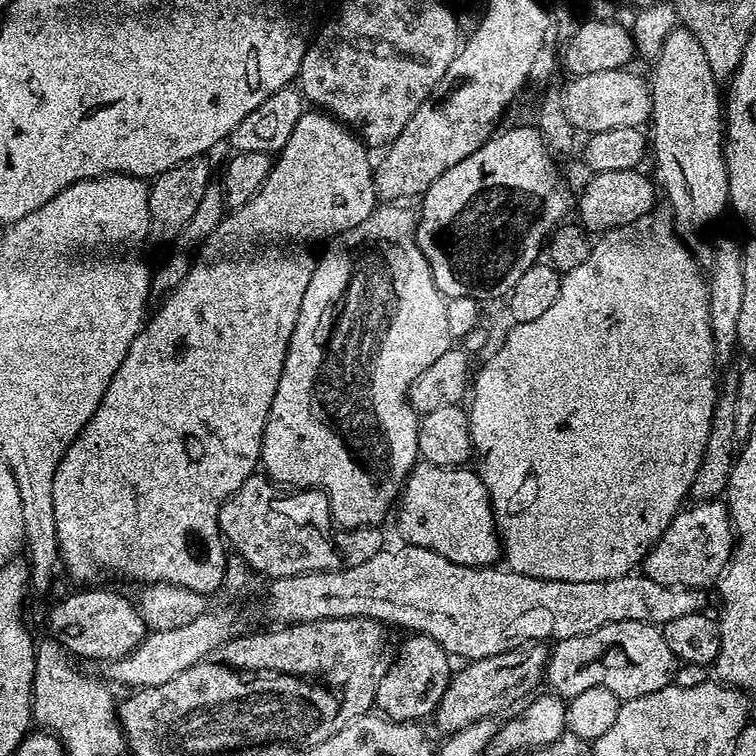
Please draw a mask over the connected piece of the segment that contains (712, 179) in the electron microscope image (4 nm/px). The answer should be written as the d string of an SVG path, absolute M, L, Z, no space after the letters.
M688 28L672 29L666 42L662 42L662 50L654 58L654 64L656 69L650 75L650 152L653 157L656 155L654 176L663 195L664 192L668 195L676 235L692 246L700 231L710 227L723 214L724 208L726 212L729 207L722 92L716 89L718 82L710 70L710 62L706 62L706 53Z

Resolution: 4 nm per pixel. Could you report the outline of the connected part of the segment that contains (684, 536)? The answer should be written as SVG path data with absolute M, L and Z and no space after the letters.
M719 499L700 502L697 508L681 510L670 522L656 543L648 550L642 561L643 575L654 582L662 582L675 588L707 589L707 584L715 585L728 567L734 547L732 514L727 503Z

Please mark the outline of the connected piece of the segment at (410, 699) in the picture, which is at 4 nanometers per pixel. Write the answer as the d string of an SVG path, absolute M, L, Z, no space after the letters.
M412 634L400 644L396 657L388 669L376 681L375 711L390 720L405 722L424 722L424 719L435 713L438 702L442 702L442 694L446 694L446 686L450 686L454 671L453 661L446 649L434 638Z

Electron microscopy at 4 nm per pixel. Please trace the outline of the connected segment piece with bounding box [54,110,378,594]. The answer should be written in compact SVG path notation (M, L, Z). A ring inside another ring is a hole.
M319 110L305 111L304 115L298 118L298 126L294 126L294 134L290 134L286 146L275 157L270 174L266 178L266 182L256 191L254 198L250 198L250 202L246 202L240 208L231 209L231 211L225 215L223 222L221 222L221 224L204 239L198 255L191 263L189 263L186 278L174 289L174 291L167 293L167 295L163 297L164 305L162 305L153 316L151 313L151 315L147 317L146 323L141 327L140 333L134 338L134 342L130 342L130 350L126 354L126 358L122 358L122 366L118 366L118 370L110 382L110 386L106 386L106 394L102 394L102 402L98 406L98 410L94 410L90 422L86 422L86 426L76 436L74 443L66 450L66 454L58 462L58 470L54 474L54 522L56 523L56 545L60 548L60 563L63 571L68 571L74 579L92 580L88 582L96 582L99 581L96 579L98 579L103 572L113 572L114 575L125 576L128 580L141 580L139 583L144 586L167 582L176 585L177 588L185 588L188 591L203 594L210 594L210 592L214 591L220 583L225 583L226 569L229 567L230 556L226 551L226 541L220 534L218 514L220 513L222 505L228 501L228 496L234 494L234 490L238 490L238 486L242 486L242 482L246 482L246 478L253 475L260 464L260 440L264 436L264 427L268 421L268 411L274 402L274 394L278 390L278 378L282 378L282 366L286 362L288 343L290 342L292 331L296 325L298 310L302 310L302 297L306 295L306 286L310 286L310 278L316 269L317 257L314 255L314 252L312 256L311 248L314 247L315 244L321 243L320 245L323 245L329 238L335 238L339 236L340 233L350 230L358 222L365 220L365 218L378 206L374 164L373 161L368 161L367 151L369 152L369 149L366 147L364 141L361 140L355 132L341 124L335 116L329 116L328 113Z

